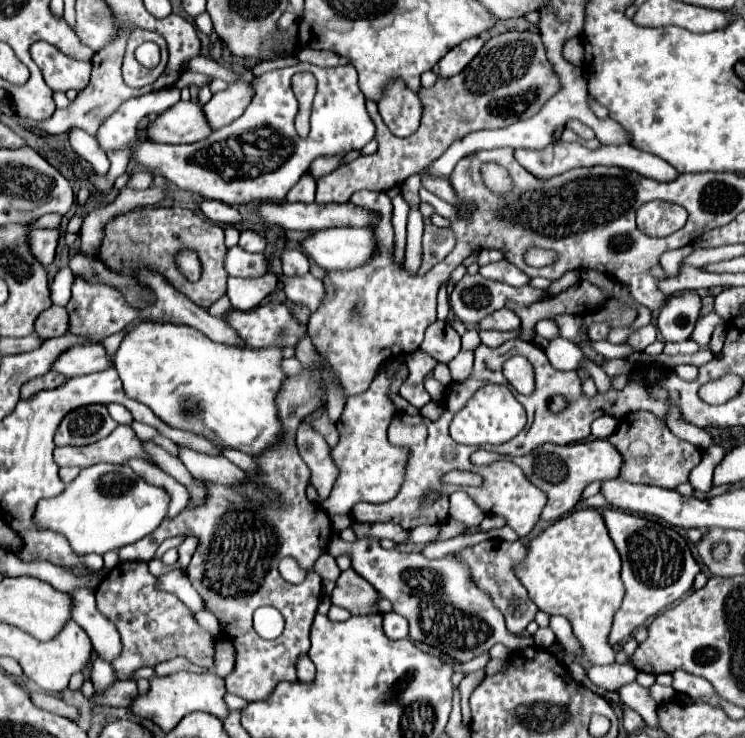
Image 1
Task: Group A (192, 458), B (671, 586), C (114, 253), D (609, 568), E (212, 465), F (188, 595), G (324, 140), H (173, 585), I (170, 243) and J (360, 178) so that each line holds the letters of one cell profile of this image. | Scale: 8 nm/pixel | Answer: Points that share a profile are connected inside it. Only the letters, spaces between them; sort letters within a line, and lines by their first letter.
A E
B
C I
D
F H
G
J

